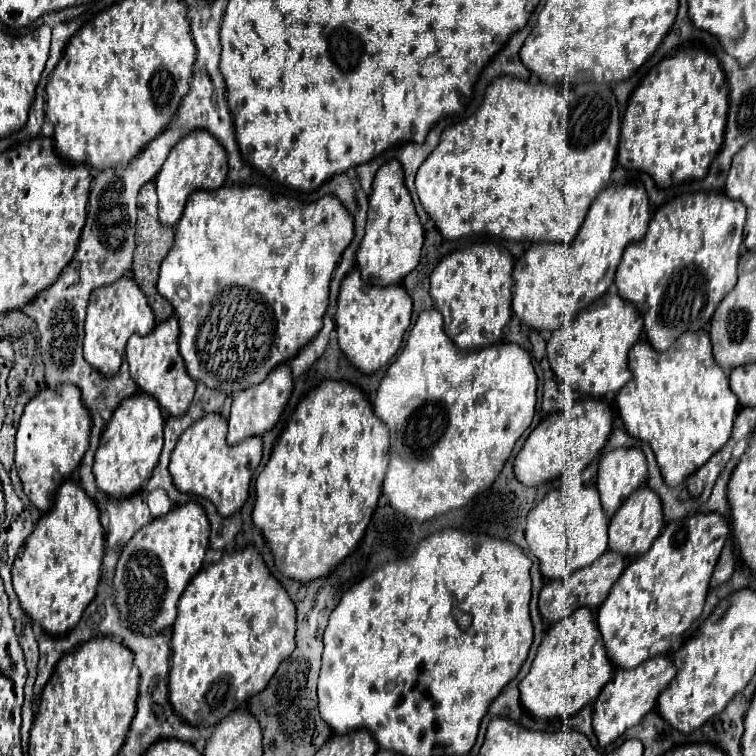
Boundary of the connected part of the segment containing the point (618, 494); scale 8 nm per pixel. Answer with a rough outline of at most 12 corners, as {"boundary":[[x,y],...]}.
{"boundary":[[636,447],[600,459],[596,485],[608,517],[644,485]]}

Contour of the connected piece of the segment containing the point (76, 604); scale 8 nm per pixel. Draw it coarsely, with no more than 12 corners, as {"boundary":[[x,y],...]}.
{"boundary":[[70,479],[14,561],[14,591],[50,635],[96,595],[100,511]]}

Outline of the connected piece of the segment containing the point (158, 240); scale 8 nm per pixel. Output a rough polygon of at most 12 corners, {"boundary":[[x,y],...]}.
{"boundary":[[156,185],[138,193],[132,273],[156,323],[174,311],[158,293],[158,267],[174,229],[156,211]]}

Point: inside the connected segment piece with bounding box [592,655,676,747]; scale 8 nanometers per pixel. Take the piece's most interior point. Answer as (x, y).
(631, 693)

